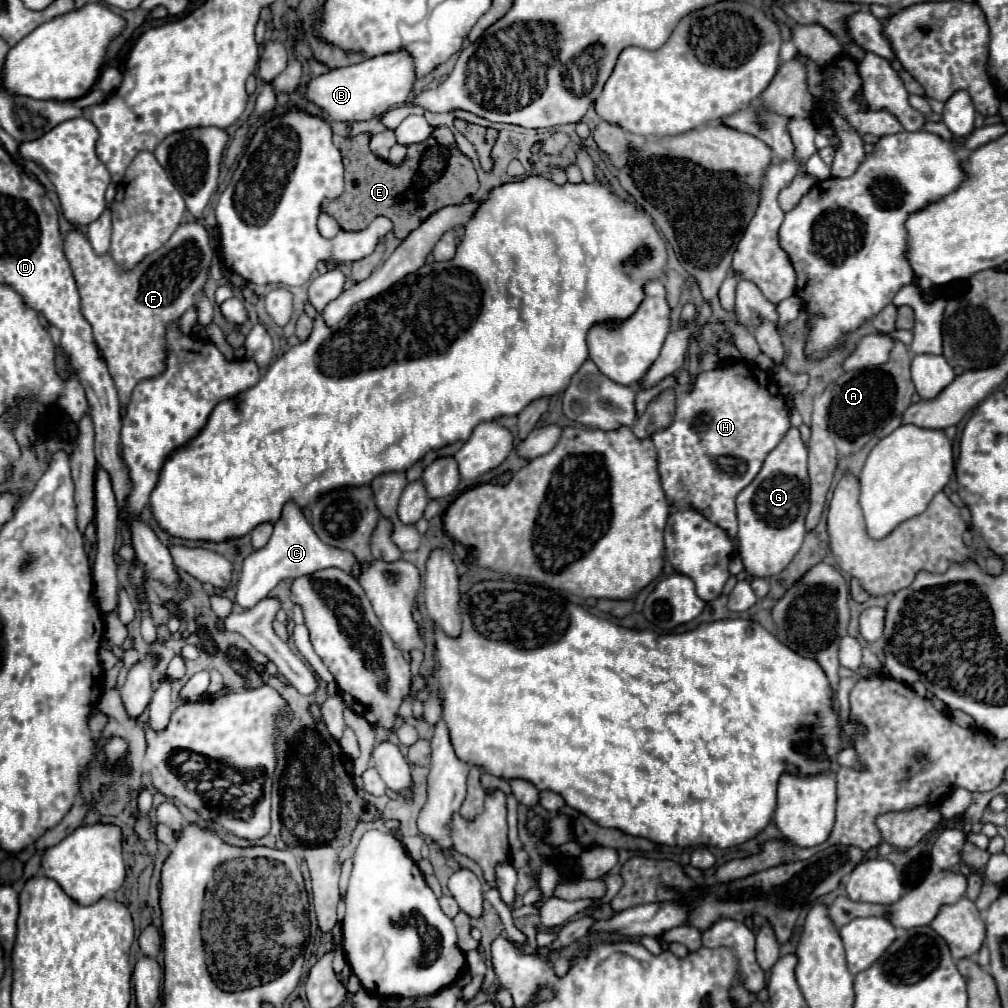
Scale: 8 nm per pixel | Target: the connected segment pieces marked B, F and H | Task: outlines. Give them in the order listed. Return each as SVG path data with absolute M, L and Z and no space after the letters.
M401 49L315 77L309 83L307 99L313 99L313 103L323 107L335 121L369 121L373 117L381 117L391 107L399 107L399 99L407 101L415 79L415 61L407 51Z
M199 221L183 223L163 247L125 271L117 267L109 253L97 255L81 229L71 229L63 237L63 251L81 295L81 313L93 327L93 337L125 405L139 381L163 373L167 353L165 333L175 319L191 307L197 309L201 325L209 325L213 319L213 305L203 293L211 259L215 257L209 233Z
M735 361L729 365L715 367L713 371L703 371L697 375L695 387L691 393L675 387L677 393L677 413L669 429L653 435L657 453L659 453L659 475L667 495L667 501L673 505L689 505L703 513L711 523L727 531L729 539L737 535L737 513L735 497L755 479L765 457L773 451L785 433L789 431L789 407L779 385L773 381L773 375L749 367L749 361Z

